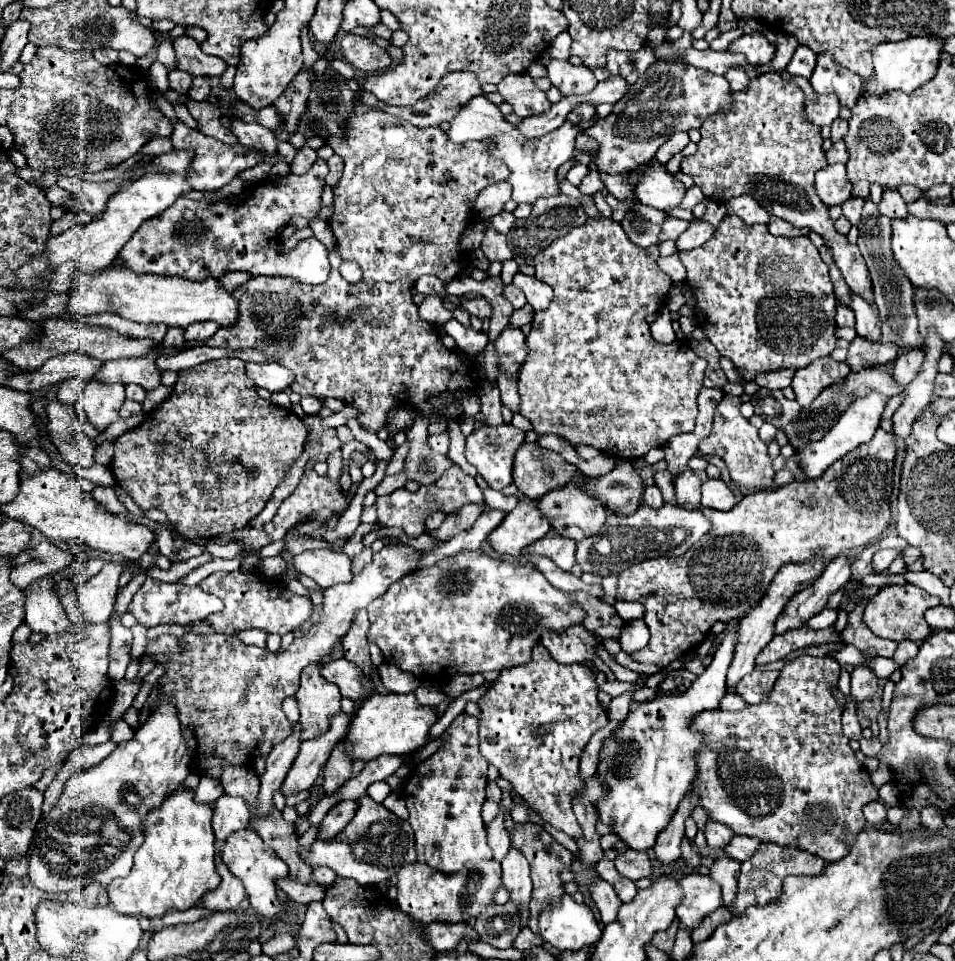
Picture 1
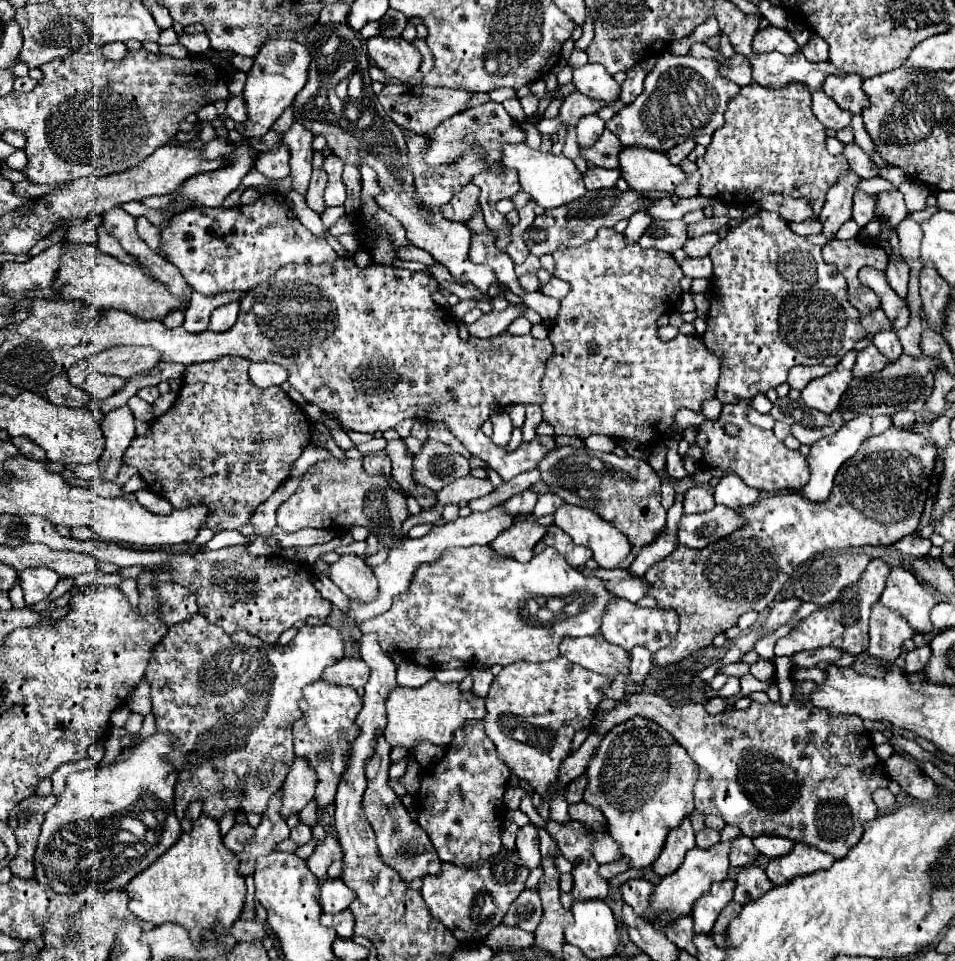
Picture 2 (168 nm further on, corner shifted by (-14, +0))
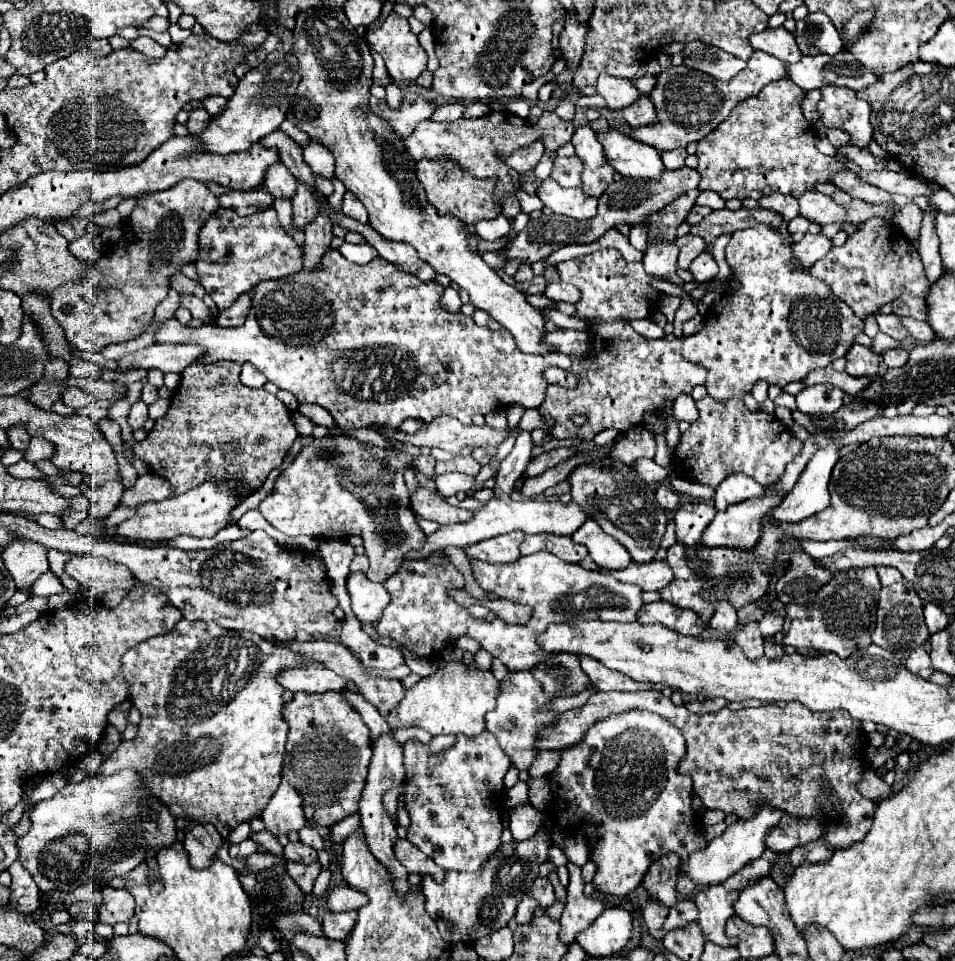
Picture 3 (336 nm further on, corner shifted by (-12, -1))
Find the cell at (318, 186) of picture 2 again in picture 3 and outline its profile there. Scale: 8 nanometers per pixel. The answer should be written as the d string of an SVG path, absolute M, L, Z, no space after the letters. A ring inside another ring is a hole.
M318 213L316 219L306 225L306 245L304 245L304 271L314 271L322 265L322 255L330 249L332 223L326 215Z

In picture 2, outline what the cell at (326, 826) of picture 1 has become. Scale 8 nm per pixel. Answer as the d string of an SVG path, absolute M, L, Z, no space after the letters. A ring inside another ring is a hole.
M326 834L326 838L316 846L314 854L306 860L306 864L316 878L324 878L328 866L334 860L342 860L342 856L344 856L344 852L342 852L338 838L334 838L332 834Z

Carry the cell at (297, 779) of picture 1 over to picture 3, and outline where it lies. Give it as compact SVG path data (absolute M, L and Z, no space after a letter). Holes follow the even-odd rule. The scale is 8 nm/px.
M282 779L278 791L272 795L270 803L262 811L262 821L266 831L270 831L272 835L300 831L306 825L302 801L286 779Z

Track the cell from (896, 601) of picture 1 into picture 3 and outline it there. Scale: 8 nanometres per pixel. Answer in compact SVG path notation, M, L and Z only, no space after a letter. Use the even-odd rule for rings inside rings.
M876 567L878 575L880 575L880 581L886 585L886 583L896 583L902 579L902 573L894 567Z

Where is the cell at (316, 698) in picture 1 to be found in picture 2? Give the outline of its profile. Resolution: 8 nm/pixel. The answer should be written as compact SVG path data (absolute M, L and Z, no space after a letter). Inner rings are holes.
M318 680L304 688L304 698L308 702L308 712L302 720L294 722L294 754L306 758L318 774L316 784L316 804L328 806L334 802L338 780L346 770L350 758L350 742L358 734L356 716L362 708L362 698L356 690L346 686L332 686L330 682Z

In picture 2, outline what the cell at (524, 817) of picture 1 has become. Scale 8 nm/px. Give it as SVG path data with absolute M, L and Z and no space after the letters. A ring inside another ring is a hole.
M538 828L539 844L541 856L548 856L548 854L556 854L558 848L552 837L544 830L544 828Z

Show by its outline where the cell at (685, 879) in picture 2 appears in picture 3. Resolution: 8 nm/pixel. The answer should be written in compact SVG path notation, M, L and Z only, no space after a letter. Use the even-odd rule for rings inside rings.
M766 803L760 805L752 819L748 819L748 821L738 819L736 823L728 825L720 837L712 839L706 849L692 853L684 875L690 877L696 885L716 885L716 883L720 883L720 879L726 881L730 875L740 871L746 863L762 857L762 853L766 851L766 835L770 833L770 827L778 825L782 815L784 815L784 811L766 807Z

